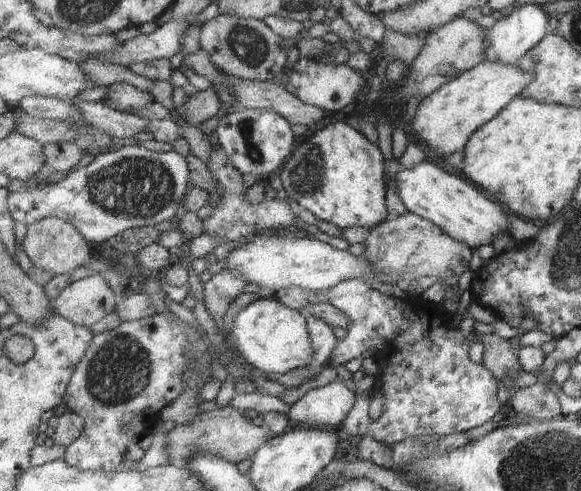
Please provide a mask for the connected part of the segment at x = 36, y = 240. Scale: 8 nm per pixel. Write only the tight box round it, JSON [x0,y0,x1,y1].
[22,216,93,276]

